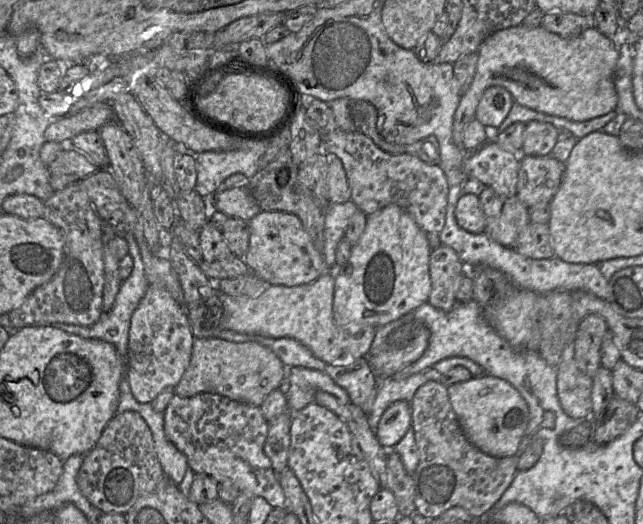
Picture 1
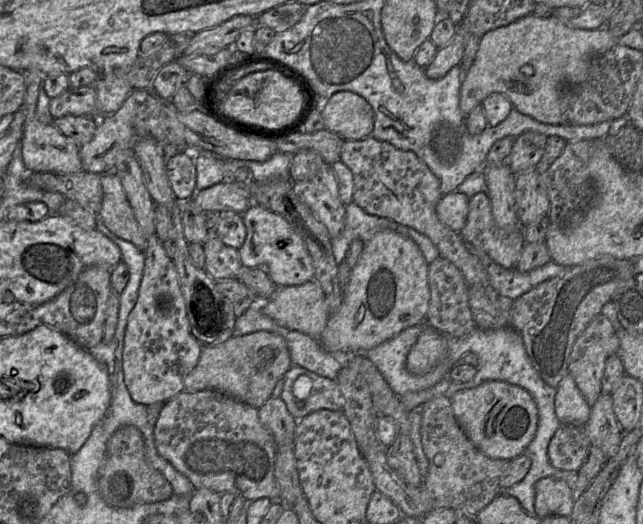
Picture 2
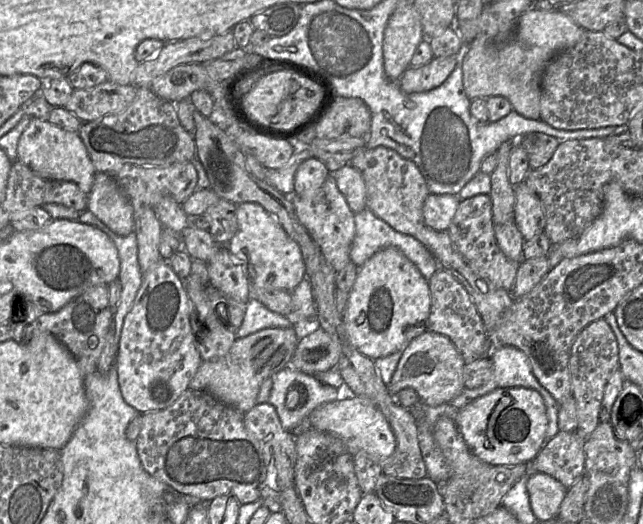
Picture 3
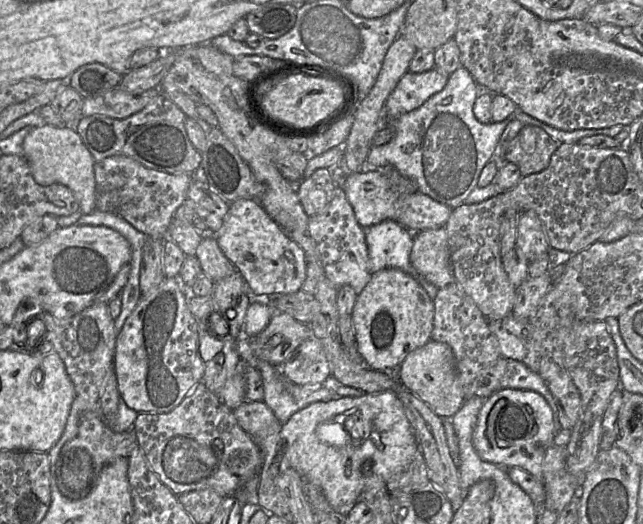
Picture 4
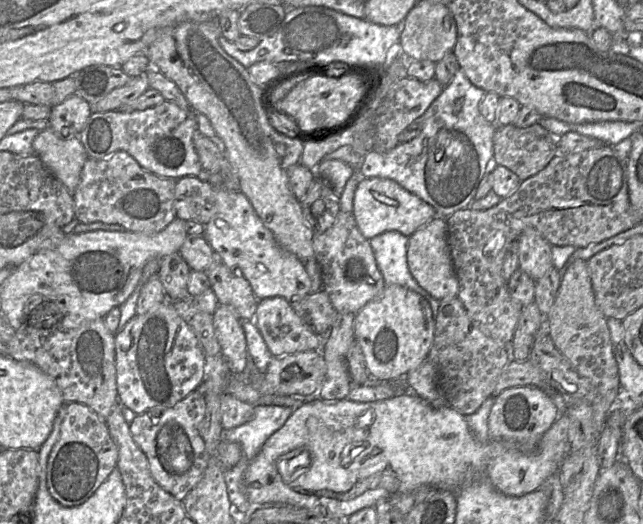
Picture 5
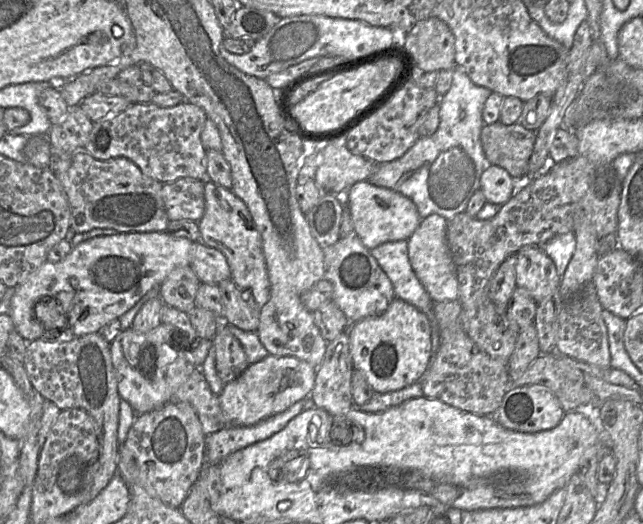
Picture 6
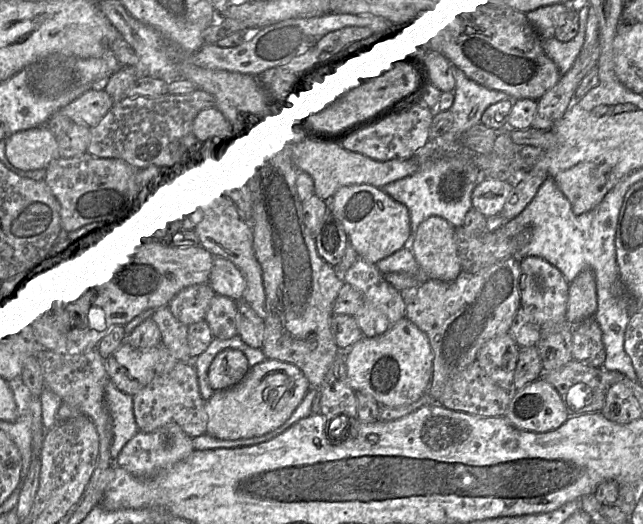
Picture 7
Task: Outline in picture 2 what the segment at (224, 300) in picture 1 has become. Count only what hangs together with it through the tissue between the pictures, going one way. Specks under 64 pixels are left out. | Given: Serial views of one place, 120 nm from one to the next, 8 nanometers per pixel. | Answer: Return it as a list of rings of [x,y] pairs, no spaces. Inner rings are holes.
[[[315,279],[300,285],[277,286],[273,295],[262,302],[262,312],[278,325],[300,331],[318,340],[328,323],[328,305],[325,294]]]

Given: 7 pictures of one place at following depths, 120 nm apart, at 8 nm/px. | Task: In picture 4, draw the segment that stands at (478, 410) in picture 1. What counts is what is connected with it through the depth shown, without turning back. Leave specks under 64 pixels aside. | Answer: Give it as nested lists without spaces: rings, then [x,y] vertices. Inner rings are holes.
[[[503,388],[485,399],[472,444],[483,460],[504,468],[521,467],[543,483],[542,463],[556,434],[552,410],[542,395],[531,390]]]

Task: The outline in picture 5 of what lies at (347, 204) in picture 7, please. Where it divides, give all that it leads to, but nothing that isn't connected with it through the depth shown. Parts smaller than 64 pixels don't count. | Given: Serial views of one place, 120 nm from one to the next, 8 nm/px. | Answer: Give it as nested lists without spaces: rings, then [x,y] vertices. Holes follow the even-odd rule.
[[[362,178],[354,195],[353,214],[361,234],[368,240],[387,232],[397,231],[410,237],[437,217],[436,210],[396,181],[386,178]]]

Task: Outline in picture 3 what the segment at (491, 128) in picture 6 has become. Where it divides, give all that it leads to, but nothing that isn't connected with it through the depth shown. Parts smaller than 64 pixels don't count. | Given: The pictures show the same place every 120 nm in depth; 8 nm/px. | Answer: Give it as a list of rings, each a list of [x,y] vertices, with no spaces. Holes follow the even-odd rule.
[[[531,132],[516,140],[527,153],[531,170],[544,166],[553,156],[559,140],[542,132]]]

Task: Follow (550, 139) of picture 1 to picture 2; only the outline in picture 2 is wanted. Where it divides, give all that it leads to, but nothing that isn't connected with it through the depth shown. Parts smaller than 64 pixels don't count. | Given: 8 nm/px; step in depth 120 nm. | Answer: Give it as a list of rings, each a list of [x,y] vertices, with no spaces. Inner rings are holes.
[[[532,131],[519,135],[507,157],[511,171],[516,174],[534,168],[544,153],[547,138],[544,134]]]

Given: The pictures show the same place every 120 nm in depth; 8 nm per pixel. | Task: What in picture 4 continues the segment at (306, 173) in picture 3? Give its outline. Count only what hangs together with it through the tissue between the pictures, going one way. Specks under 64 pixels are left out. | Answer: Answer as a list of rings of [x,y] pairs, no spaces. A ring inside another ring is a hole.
[[[317,169],[310,177],[303,178],[296,184],[295,191],[309,217],[321,213],[334,196],[335,183],[331,177],[331,169]]]

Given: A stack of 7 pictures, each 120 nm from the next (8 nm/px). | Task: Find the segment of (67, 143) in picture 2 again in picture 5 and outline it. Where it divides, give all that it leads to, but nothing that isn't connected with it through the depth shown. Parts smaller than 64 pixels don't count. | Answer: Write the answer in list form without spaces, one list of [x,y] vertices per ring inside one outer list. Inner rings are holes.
[[[47,127],[38,133],[32,146],[44,166],[73,193],[89,157],[80,137],[61,138]]]

